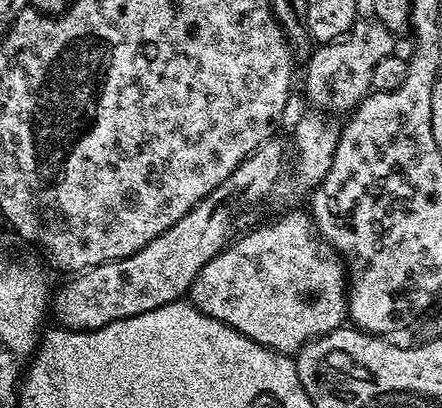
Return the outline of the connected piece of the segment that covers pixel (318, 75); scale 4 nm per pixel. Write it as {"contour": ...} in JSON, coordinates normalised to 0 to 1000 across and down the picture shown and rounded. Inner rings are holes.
{"contour":[[[819,44],[794,66],[783,93],[713,115],[692,147],[688,230],[695,248],[710,260],[738,255],[781,275],[810,260],[839,223],[842,186],[855,150],[894,130],[891,100],[887,78],[860,56]]]}

